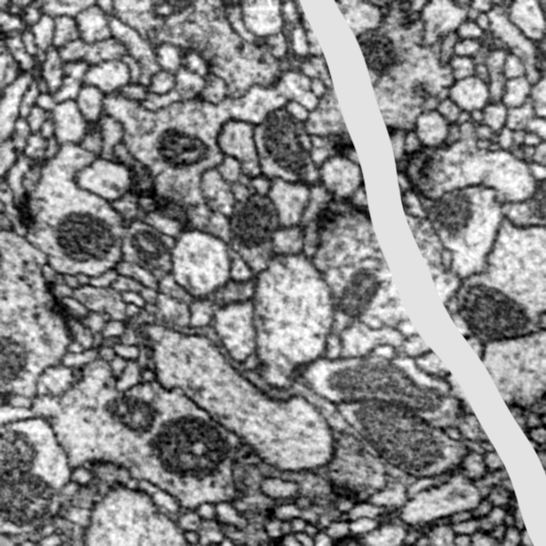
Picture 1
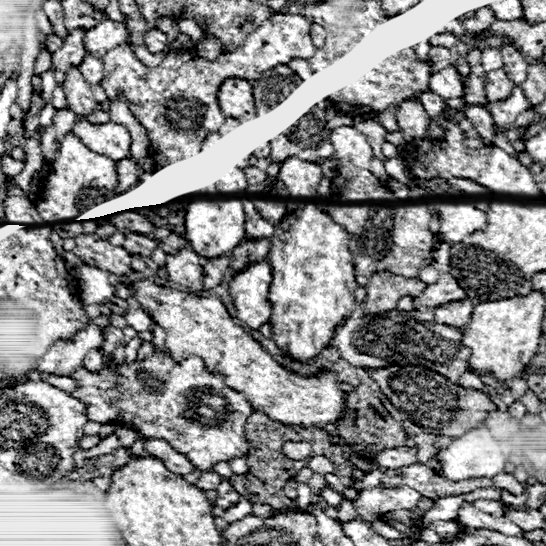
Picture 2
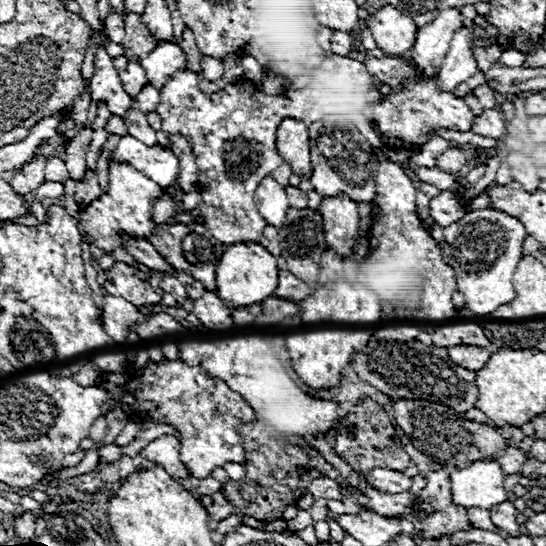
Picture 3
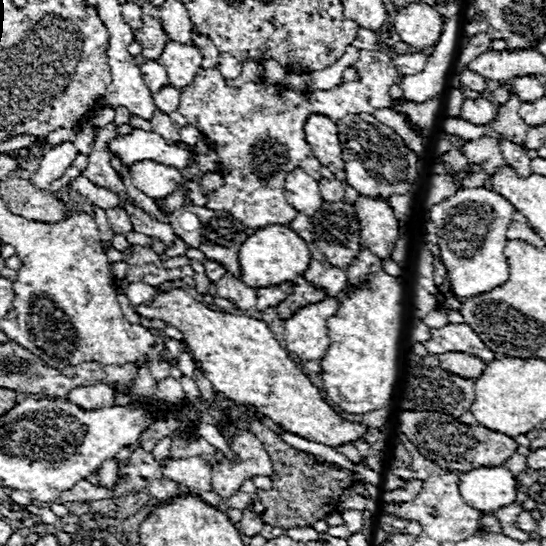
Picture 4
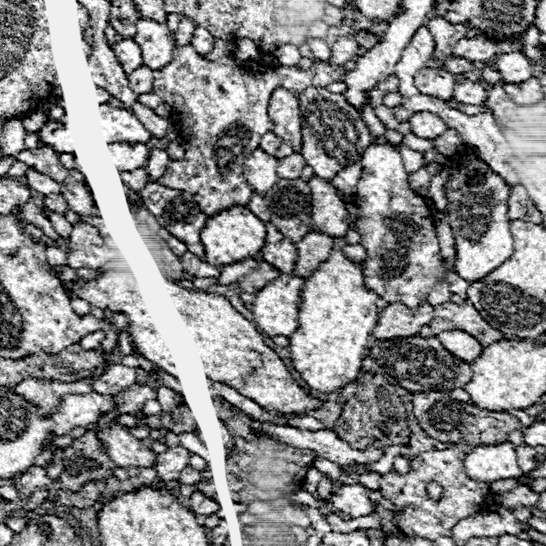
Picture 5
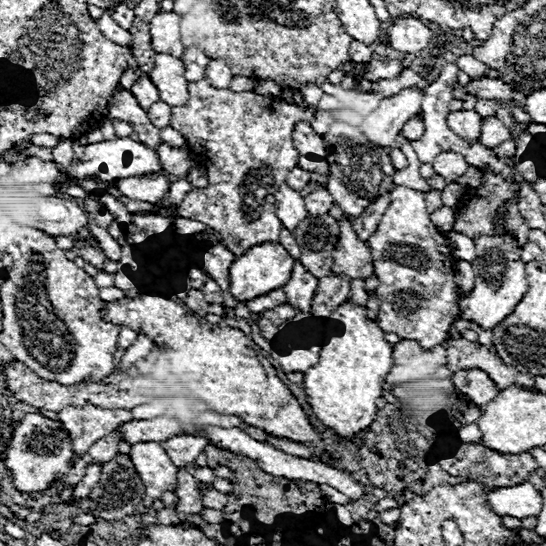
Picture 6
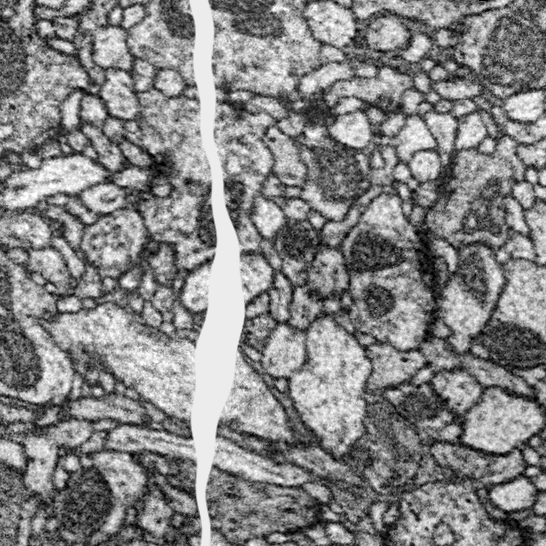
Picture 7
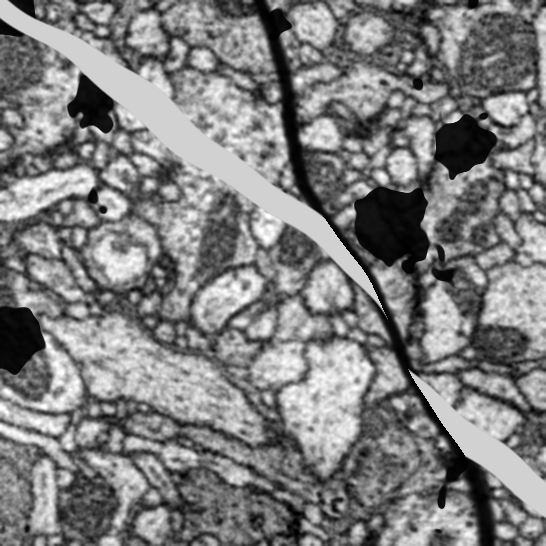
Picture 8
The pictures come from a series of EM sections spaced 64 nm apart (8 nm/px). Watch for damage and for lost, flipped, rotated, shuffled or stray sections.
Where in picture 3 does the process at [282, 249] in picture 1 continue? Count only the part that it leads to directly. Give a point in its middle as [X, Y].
[332, 268]

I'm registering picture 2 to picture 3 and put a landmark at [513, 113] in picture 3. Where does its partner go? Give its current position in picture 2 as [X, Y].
[467, 74]

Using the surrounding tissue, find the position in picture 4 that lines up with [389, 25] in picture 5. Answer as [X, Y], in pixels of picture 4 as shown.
[432, 53]

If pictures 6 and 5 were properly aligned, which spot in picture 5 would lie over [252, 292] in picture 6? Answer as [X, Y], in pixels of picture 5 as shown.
[227, 262]

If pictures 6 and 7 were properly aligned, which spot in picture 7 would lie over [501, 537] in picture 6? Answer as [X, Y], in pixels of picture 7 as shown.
[491, 532]

